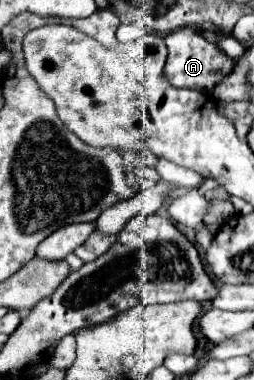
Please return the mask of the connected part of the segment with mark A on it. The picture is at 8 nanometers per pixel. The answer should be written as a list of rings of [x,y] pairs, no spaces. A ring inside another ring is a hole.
[[[181,28],[181,30],[171,32],[165,38],[165,44],[169,48],[165,72],[171,78],[171,84],[175,88],[189,88],[189,90],[197,90],[211,96],[217,82],[227,78],[235,68],[235,58],[227,56],[217,44],[207,42],[195,28]]]

